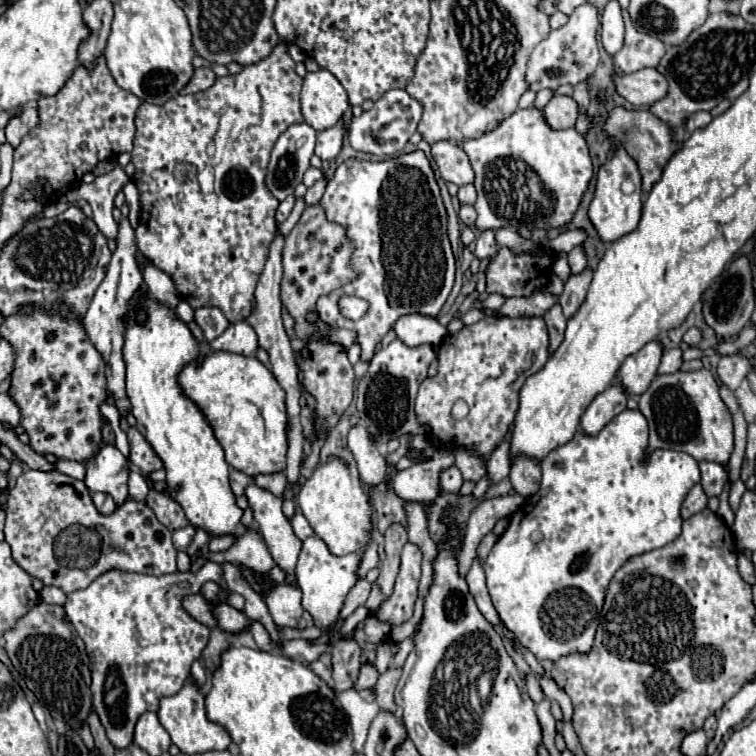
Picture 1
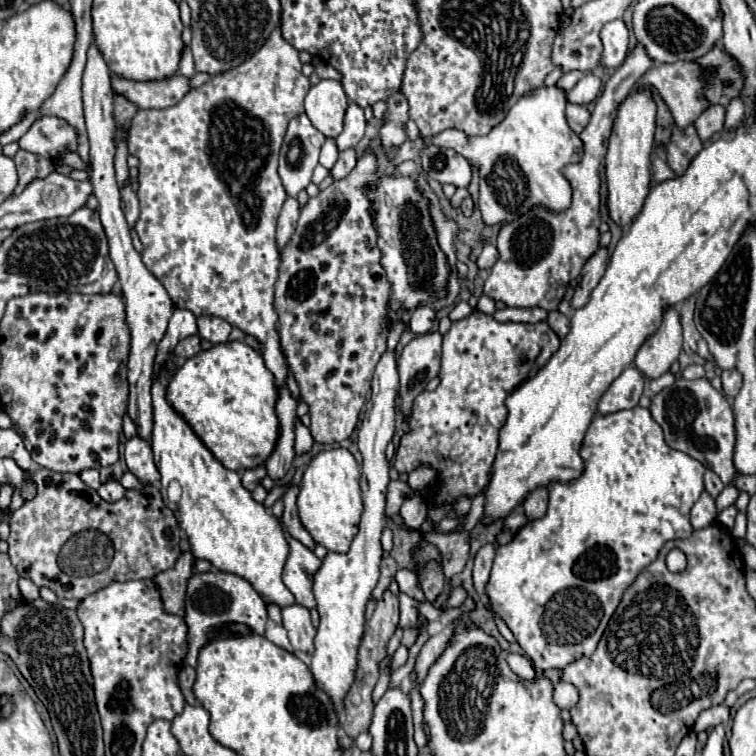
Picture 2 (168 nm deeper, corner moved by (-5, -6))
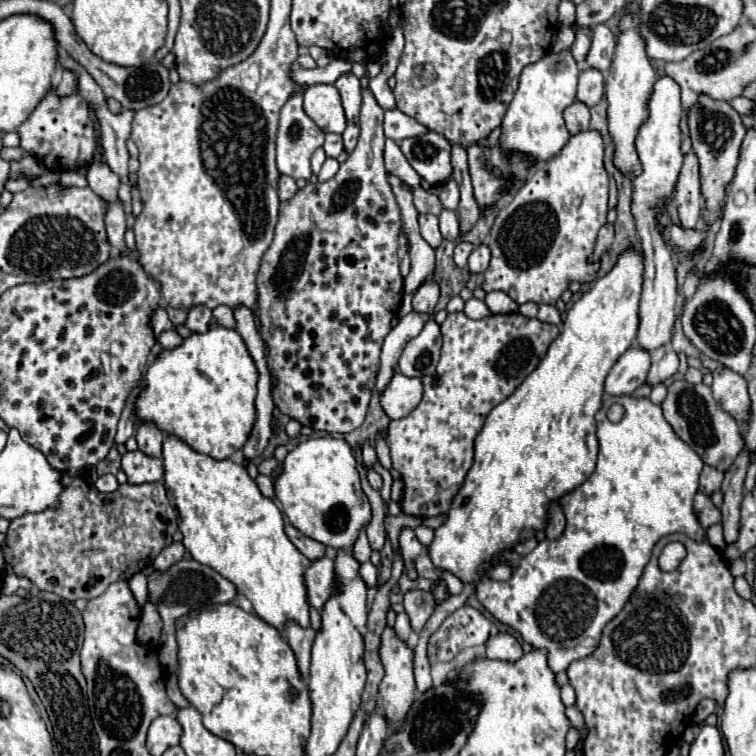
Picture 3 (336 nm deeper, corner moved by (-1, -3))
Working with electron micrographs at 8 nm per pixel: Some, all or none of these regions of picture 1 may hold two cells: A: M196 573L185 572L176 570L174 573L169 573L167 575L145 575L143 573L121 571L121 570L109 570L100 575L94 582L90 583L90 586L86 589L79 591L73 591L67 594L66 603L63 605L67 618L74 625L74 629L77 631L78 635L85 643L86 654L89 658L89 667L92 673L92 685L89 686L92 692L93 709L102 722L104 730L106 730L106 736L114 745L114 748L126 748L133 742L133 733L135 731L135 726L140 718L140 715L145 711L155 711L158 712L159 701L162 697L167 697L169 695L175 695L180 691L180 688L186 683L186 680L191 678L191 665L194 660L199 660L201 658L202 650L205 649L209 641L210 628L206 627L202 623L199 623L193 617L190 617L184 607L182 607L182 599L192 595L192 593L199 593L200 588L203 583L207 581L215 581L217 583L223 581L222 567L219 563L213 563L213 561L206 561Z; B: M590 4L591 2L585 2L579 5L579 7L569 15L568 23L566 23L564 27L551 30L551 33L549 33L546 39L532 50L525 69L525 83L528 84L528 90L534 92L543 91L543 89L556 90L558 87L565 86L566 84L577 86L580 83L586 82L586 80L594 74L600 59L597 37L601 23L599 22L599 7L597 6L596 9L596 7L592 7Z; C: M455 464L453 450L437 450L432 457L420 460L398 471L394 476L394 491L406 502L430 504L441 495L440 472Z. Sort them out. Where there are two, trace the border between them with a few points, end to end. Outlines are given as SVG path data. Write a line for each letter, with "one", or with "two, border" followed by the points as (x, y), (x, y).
A: one
B: one
C: one

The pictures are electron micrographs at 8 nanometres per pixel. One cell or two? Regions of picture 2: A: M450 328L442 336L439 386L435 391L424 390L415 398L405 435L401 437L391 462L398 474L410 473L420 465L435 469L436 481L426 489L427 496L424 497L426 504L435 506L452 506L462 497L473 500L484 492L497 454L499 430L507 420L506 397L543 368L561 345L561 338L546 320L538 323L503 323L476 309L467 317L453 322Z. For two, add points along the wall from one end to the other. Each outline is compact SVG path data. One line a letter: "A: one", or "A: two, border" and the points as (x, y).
A: one

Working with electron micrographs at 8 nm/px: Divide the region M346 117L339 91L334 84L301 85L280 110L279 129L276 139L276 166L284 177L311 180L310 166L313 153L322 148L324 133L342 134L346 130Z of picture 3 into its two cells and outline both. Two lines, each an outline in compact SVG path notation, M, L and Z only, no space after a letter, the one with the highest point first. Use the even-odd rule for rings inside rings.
M320 83L306 87L303 109L323 133L342 134L346 130L342 100L334 84Z
M301 85L298 90L285 106L280 110L279 129L276 139L276 166L284 177L311 180L312 170L310 166L313 153L322 148L324 144L324 133L319 126L307 116L303 109L303 95L306 86Z

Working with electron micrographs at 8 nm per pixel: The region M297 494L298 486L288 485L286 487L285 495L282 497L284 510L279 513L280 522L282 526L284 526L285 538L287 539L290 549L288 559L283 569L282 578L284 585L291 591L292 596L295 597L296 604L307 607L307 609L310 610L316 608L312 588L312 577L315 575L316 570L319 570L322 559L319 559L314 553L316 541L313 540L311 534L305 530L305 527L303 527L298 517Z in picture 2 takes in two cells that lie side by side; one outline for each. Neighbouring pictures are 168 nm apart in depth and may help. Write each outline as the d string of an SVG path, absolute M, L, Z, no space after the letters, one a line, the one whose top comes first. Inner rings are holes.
M288 485L286 487L285 495L282 497L284 510L279 513L280 522L282 526L284 526L284 530L291 535L291 538L300 541L300 543L305 545L310 551L314 551L316 541L313 540L311 534L305 530L305 527L303 527L298 517L297 494L298 486Z
M286 530L284 532L290 553L282 573L283 583L295 597L296 604L309 610L316 608L312 577L316 570L319 570L322 559L319 559L314 551L307 549L300 541L291 538Z

